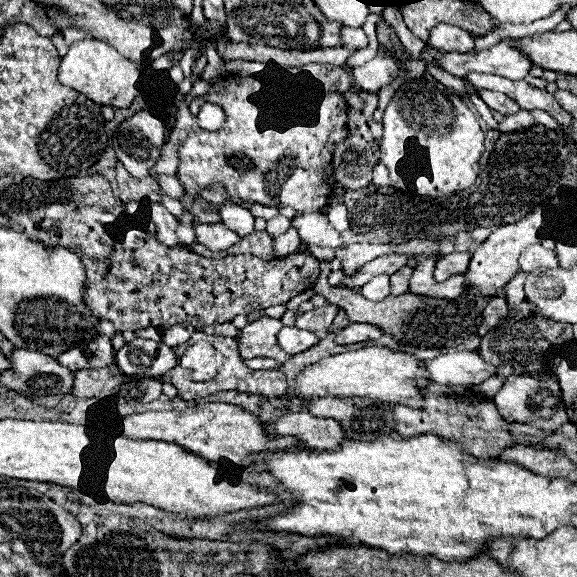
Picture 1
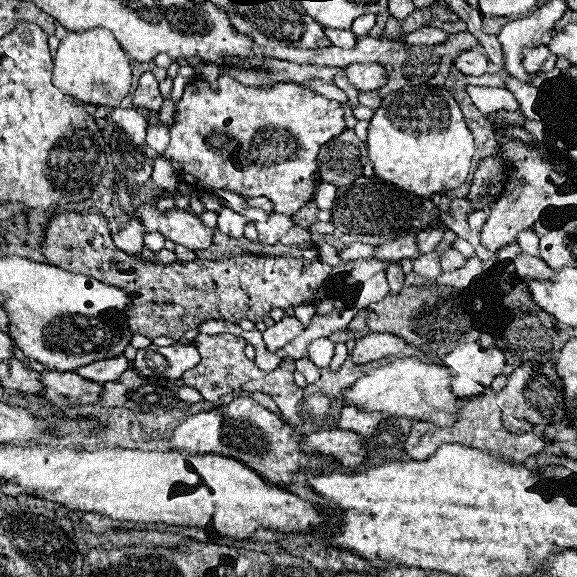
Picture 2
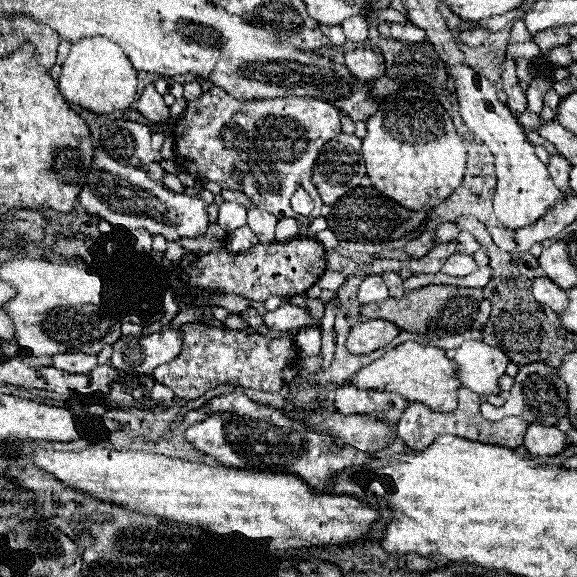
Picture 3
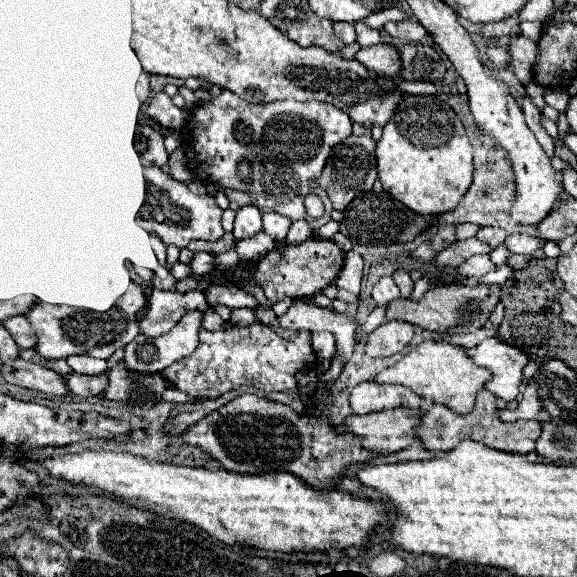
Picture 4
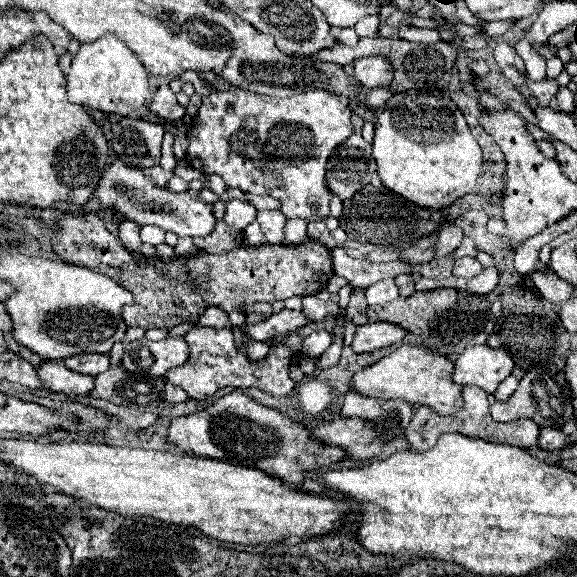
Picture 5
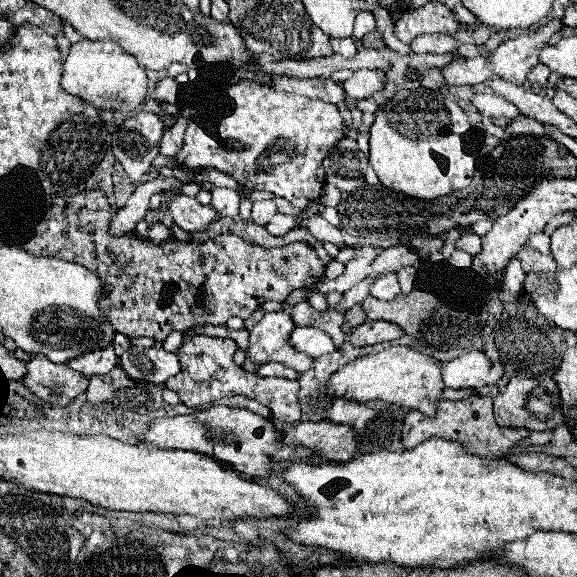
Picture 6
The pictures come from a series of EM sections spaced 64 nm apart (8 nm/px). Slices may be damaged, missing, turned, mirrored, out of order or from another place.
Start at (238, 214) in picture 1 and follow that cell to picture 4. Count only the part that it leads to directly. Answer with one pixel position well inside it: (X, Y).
(248, 225)

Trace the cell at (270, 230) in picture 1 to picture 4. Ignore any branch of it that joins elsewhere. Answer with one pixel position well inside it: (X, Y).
(277, 226)

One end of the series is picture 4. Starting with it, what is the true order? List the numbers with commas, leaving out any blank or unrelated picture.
4, 3, 5, 2, 6, 1

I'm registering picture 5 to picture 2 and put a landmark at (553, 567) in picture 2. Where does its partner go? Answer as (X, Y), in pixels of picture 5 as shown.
(546, 552)

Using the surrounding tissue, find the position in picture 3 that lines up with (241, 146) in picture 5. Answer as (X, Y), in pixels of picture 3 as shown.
(229, 144)

